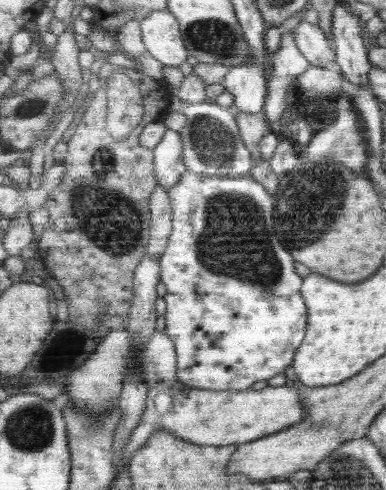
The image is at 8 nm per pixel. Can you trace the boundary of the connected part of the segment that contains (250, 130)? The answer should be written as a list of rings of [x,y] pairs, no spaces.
[[[234,107],[230,108],[235,114],[242,141],[251,151],[253,165],[256,166],[263,160],[258,149],[258,144],[262,139],[262,133],[266,131],[266,126],[268,123],[265,120],[262,112],[259,112],[258,114],[247,114],[239,112],[238,110],[234,109]]]

